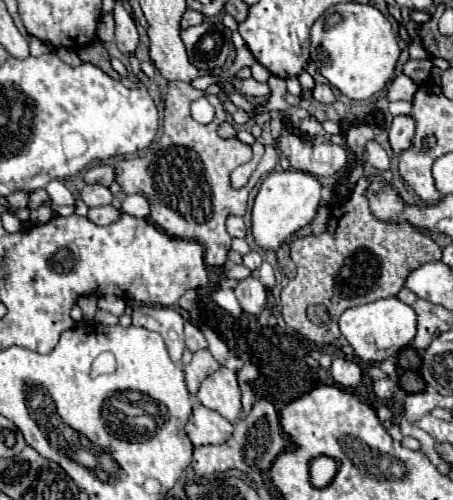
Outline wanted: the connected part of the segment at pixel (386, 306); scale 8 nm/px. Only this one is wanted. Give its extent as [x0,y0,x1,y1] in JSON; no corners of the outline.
[339,297,417,363]

